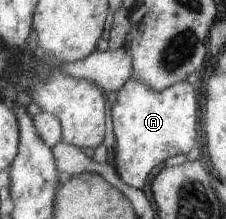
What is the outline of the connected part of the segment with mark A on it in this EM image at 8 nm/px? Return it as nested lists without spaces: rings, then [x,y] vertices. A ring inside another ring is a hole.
[[[129,77],[125,81],[125,84],[117,91],[116,99],[108,107],[116,140],[115,149],[113,149],[113,168],[121,182],[134,189],[141,189],[153,166],[163,162],[169,156],[186,155],[191,150],[195,144],[195,138],[201,136],[200,126],[197,123],[197,94],[195,91],[193,84],[185,79],[174,82],[160,91],[150,89],[143,81],[134,81],[133,77]]]

